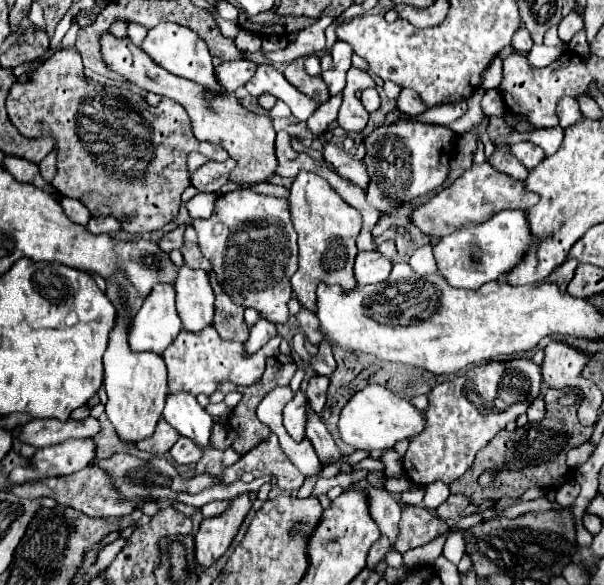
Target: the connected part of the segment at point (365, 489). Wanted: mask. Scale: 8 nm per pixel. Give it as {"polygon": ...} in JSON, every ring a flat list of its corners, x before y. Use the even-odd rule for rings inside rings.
{"polygon":[[360,480,350,484,352,490,358,490,366,496,368,500,368,510,372,520,378,524,380,532,386,534,390,538,390,542,394,544,396,536,398,536,398,520,400,520,400,502,386,490,372,486,368,480]]}

